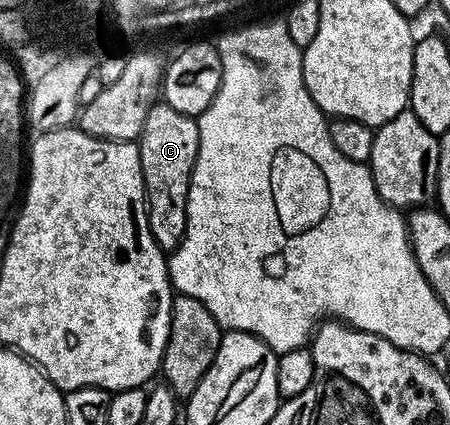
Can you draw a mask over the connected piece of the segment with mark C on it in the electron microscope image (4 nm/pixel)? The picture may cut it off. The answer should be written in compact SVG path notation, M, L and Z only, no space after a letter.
M166 102L154 104L147 114L147 122L143 122L137 149L145 183L149 229L162 252L171 254L180 246L187 226L187 194L199 150L196 119L179 113Z

